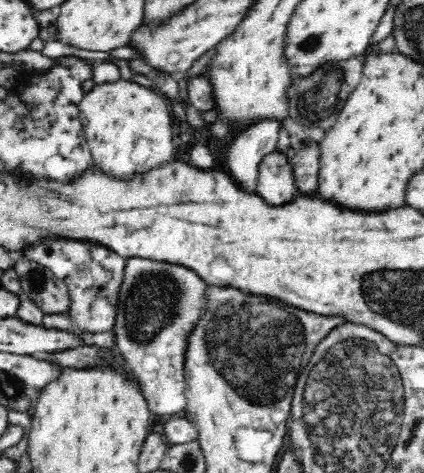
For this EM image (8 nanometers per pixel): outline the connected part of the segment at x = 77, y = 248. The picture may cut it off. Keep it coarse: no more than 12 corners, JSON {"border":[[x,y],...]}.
{"border":[[63,240],[22,252],[67,285],[76,331],[112,331],[126,259]]}

